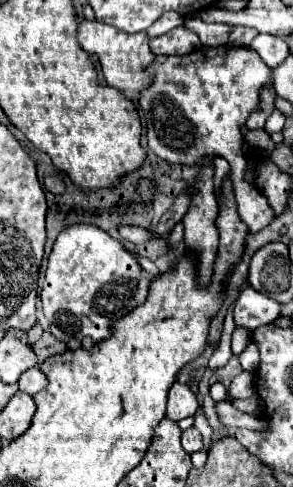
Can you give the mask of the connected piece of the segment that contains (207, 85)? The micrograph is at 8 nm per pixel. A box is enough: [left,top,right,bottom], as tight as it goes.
[141,46,275,232]

